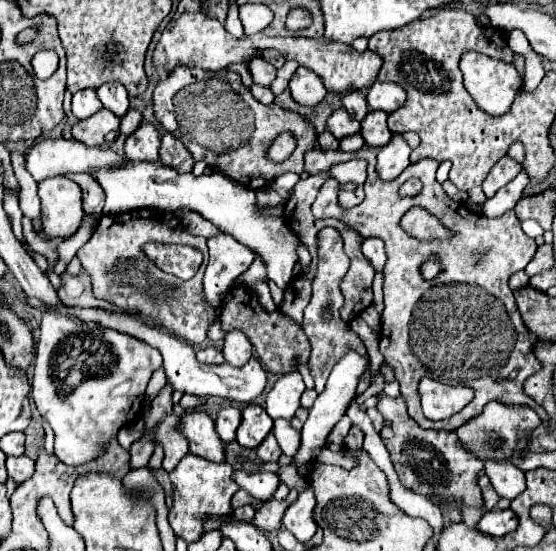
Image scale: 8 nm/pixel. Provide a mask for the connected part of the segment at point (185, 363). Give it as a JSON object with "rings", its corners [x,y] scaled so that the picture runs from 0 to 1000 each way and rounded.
{"rings":[[[108,557],[108,568],[126,568],[126,572],[147,579],[147,583],[169,583],[169,586],[180,586],[187,593],[212,597],[219,604],[248,612],[248,615],[270,623],[273,630],[288,633],[288,641],[295,648],[295,673],[299,673],[302,695],[317,710],[342,713],[342,717],[392,717],[392,721],[406,721],[406,724],[417,724],[417,728],[450,731],[464,717],[471,717],[475,706],[478,706],[478,673],[468,662],[468,655],[457,652],[457,648],[453,648],[453,655],[446,655],[446,662],[439,662],[432,670],[417,666],[410,659],[367,662],[353,652],[353,641],[349,641],[345,626],[338,626],[327,615],[320,615],[313,608],[302,608],[302,604],[266,590],[255,575],[237,575],[237,572],[227,572],[227,568],[194,568],[194,564],[180,564],[180,561],[147,561],[147,557]]]}

